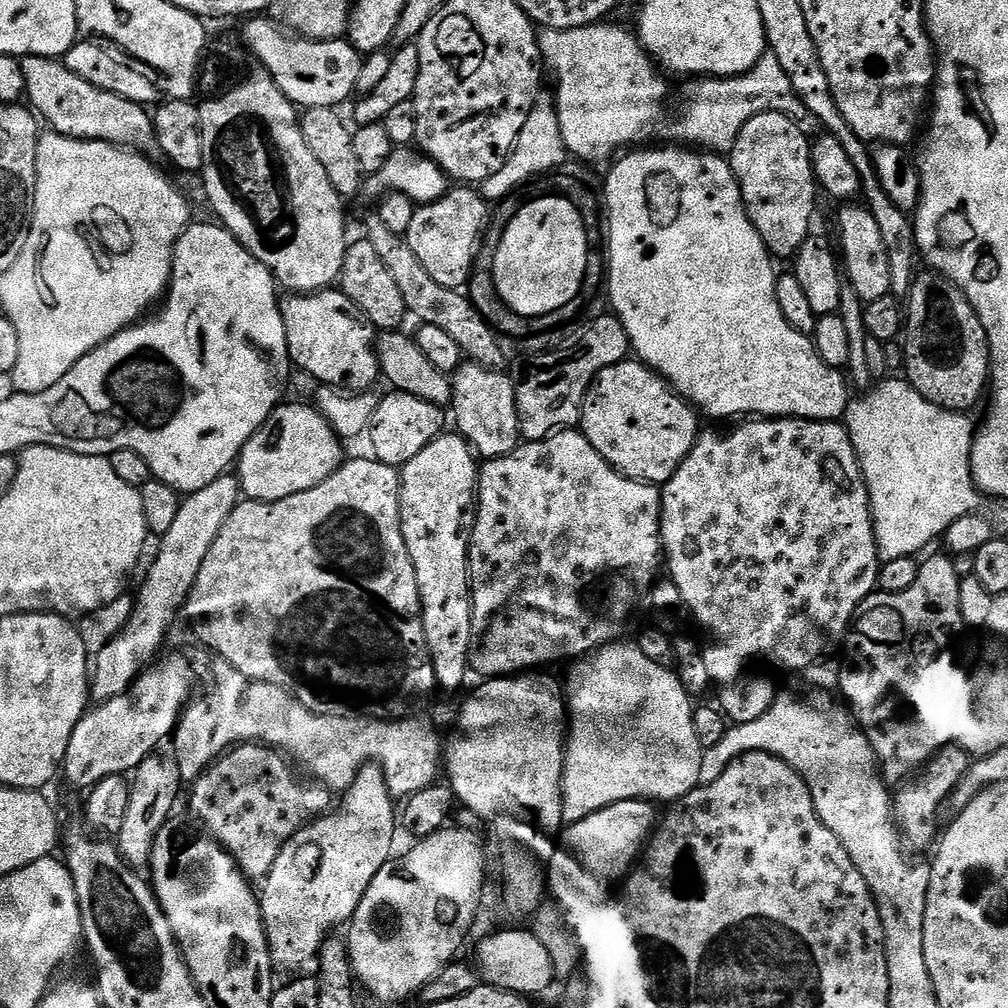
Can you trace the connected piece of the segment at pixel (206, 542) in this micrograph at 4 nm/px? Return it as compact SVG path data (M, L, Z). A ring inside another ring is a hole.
M232 474L220 476L210 482L210 486L202 486L202 490L187 493L181 499L178 519L164 536L159 537L160 549L140 584L140 593L134 596L132 617L109 644L95 653L90 668L90 696L93 701L103 702L120 696L157 659L156 651L163 646L176 612L178 616L188 603L198 570L202 570L202 562L206 562L206 554L210 554L210 546L214 538L218 538L218 530L222 530L226 518L230 518L241 500L240 481Z

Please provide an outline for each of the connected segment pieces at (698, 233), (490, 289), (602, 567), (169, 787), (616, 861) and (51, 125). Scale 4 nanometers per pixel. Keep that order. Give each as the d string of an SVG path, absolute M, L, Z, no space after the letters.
M648 146L643 150L632 150L640 152L629 151L624 154L629 156L621 155L611 165L612 173L604 184L604 204L608 207L608 296L612 299L611 311L622 322L635 359L641 364L648 365L652 371L660 373L705 417L706 415L740 416L736 418L753 416L839 421L848 411L850 403L850 395L848 396L850 388L846 383L845 373L839 368L826 366L826 362L822 362L818 350L812 345L812 337L804 336L798 330L794 330L794 326L790 326L790 322L782 318L782 310L778 310L776 297L778 269L772 265L774 257L764 245L764 239L758 234L758 230L754 230L750 222L731 163L720 154L703 150L685 150L680 146L668 147L672 148L652 149L652 146Z
M513 194L504 197L491 209L488 227L484 229L484 236L480 240L480 246L476 250L476 261L472 267L472 273L466 285L466 295L472 304L478 310L478 314L482 314L482 318L491 328L495 328L501 337L507 336L536 336L539 332L548 332L551 328L560 328L563 324L568 324L572 320L571 311L551 312L545 316L519 316L514 314L502 302L500 295L496 293L496 283L492 280L492 271L494 270L494 258L498 246L502 242L502 234L506 230L506 226L510 226L510 222L514 218L514 214L518 214L522 203L521 197Z
M557 430L551 436L546 436L542 440L533 440L531 442L521 443L520 447L515 448L510 454L506 454L502 458L494 458L493 460L484 460L478 468L478 487L476 489L476 520L472 524L472 533L468 539L468 574L472 585L472 652L468 656L468 663L471 671L480 675L480 678L495 678L497 676L510 676L513 674L523 673L525 670L536 670L539 664L552 664L555 660L575 661L581 656L601 648L604 644L615 644L623 641L624 636L628 632L628 627L632 624L632 619L640 612L640 607L645 607L646 601L649 599L650 593L657 583L658 575L656 571L662 568L662 549L660 546L660 494L661 489L654 484L645 484L642 480L631 480L629 476L624 476L616 469L611 468L606 462L606 458L602 458L602 454L598 454L598 450L594 450L594 446L590 446L590 442L579 430Z
M160 754L148 756L135 772L130 776L128 790L128 805L126 806L126 818L122 821L122 830L118 833L118 847L120 856L132 865L133 869L147 865L152 858L152 843L158 834L158 830L164 824L169 823L172 807L180 796L180 771L175 759L163 760Z
M623 800L600 808L586 818L569 823L563 829L562 835L555 845L552 858L546 865L546 888L551 899L559 907L572 914L576 914L575 912L579 908L593 907L592 909L595 909L609 899L608 887L611 886L612 880L623 881L629 875L633 865L637 863L638 857L645 851L658 820L658 812L656 816L656 812L652 808L655 807L646 800Z
M26 56L23 57L22 65L27 103L43 123L44 120L48 123L47 127L51 131L72 140L101 140L104 144L123 146L141 154L157 151L152 117L141 105L90 86L59 59Z

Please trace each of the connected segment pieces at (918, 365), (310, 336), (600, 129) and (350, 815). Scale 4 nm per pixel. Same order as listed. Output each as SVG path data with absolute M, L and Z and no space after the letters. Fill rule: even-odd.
M922 272L913 279L906 297L903 371L908 383L918 389L922 398L940 408L967 413L968 408L979 402L983 392L985 395L990 384L992 355L986 330L962 289L938 272Z
M325 290L307 294L288 294L280 300L282 322L286 326L288 358L299 371L310 374L317 385L339 388L345 393L366 392L373 387L375 380L381 379L380 363L376 357L377 329L368 323L366 317L339 290Z
M612 22L566 30L546 28L539 33L540 59L543 67L552 71L552 80L556 83L554 107L562 142L569 157L577 156L580 162L588 166L600 164L603 160L611 161L621 150L632 146L627 144L635 140L640 143L637 145L647 145L668 124L668 108L664 105L664 99L668 96L668 84L663 80L665 77L658 71L652 57L641 49L637 37L629 29L628 33L626 29L615 28L608 23Z
M363 764L360 767L359 774L354 778L354 782L349 788L342 793L340 804L340 812L337 810L329 811L327 814L316 817L310 824L298 829L298 831L288 839L282 846L282 850L278 854L276 861L272 863L272 868L268 871L267 876L263 877L262 884L264 889L259 889L258 903L260 906L260 918L264 924L264 934L268 940L268 950L273 961L276 960L280 964L285 964L288 968L296 968L299 964L304 964L308 959L315 957L319 953L321 944L329 937L331 928L347 925L348 921L352 919L354 910L358 908L358 902L362 900L362 894L366 890L366 886L370 886L370 882L374 878L374 874L378 874L378 870L382 870L382 866L393 855L392 839L396 836L396 828L398 832L398 812L392 809L394 804L394 797L390 794L388 783L384 777L384 771L381 770L379 764Z

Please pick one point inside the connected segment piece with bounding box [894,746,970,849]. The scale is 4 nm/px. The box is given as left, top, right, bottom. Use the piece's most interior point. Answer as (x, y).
(918, 805)

